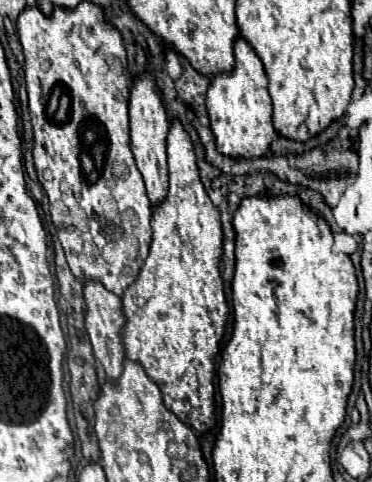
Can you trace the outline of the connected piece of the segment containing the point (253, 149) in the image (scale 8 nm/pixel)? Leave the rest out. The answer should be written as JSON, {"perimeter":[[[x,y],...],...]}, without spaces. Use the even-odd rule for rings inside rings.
{"perimeter":[[[241,37],[235,41],[233,73],[215,75],[211,79],[205,103],[217,151],[221,151],[221,155],[233,155],[233,159],[255,159],[265,155],[265,151],[269,151],[271,143],[277,139],[277,133],[271,125],[271,97],[267,93],[263,63]]]}

